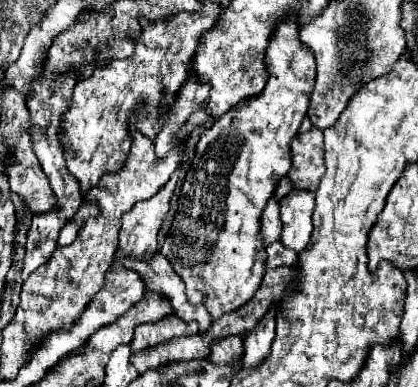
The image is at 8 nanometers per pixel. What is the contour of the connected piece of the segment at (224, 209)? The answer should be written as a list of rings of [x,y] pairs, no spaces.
[[[286,17],[276,23],[272,31],[268,49],[266,49],[266,73],[268,81],[260,95],[252,99],[240,101],[234,109],[224,113],[220,119],[208,127],[196,145],[196,155],[186,173],[178,209],[172,221],[172,229],[166,235],[166,243],[160,253],[168,257],[172,267],[186,267],[180,271],[180,277],[186,285],[186,297],[190,303],[206,305],[212,321],[218,321],[224,313],[230,313],[242,307],[250,297],[254,297],[262,277],[266,273],[266,253],[262,245],[262,237],[258,237],[258,217],[272,197],[278,181],[290,171],[290,141],[296,137],[298,127],[308,111],[310,93],[314,89],[316,79],[316,63],[314,55],[298,37],[298,21],[296,17]]]

